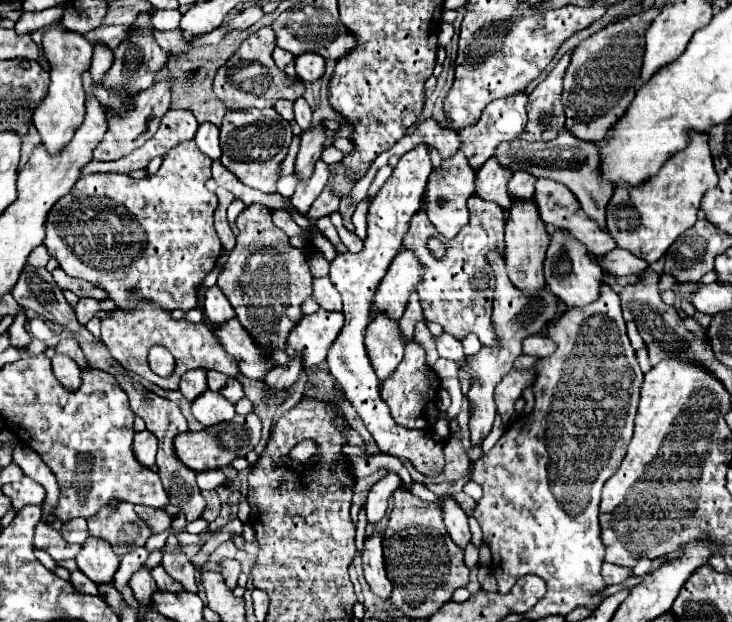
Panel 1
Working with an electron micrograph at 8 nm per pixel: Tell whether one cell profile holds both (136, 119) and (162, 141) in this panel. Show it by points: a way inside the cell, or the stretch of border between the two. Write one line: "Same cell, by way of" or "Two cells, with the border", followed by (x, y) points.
Two cells, with the border (94, 159), (96, 161), (120, 160), (134, 153), (136, 149), (139, 149), (147, 140), (150, 140), (155, 135), (163, 116), (170, 111)

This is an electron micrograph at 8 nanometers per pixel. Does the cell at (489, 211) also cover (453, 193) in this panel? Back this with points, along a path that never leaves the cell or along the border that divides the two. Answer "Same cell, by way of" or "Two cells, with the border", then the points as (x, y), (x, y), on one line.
Two cells, with the border (422, 209), (427, 213), (427, 218), (429, 218), (431, 224), (445, 238), (453, 239), (469, 222), (470, 214), (467, 200), (474, 195)

